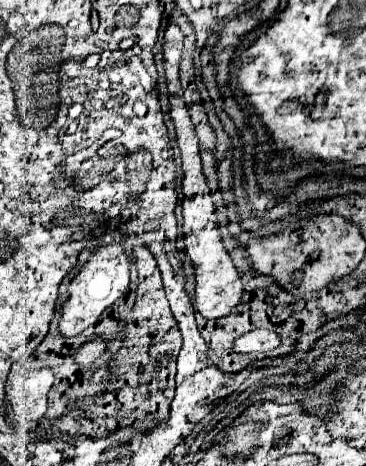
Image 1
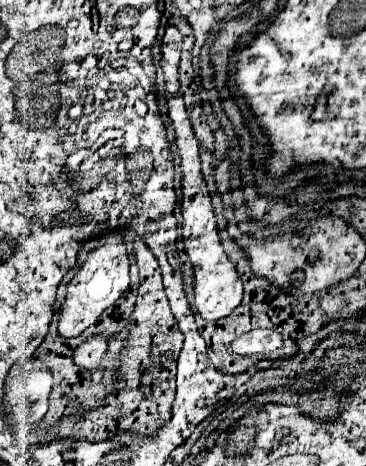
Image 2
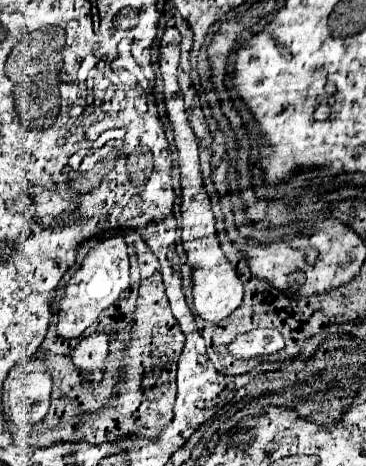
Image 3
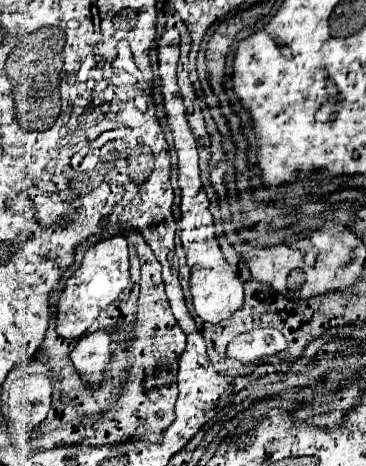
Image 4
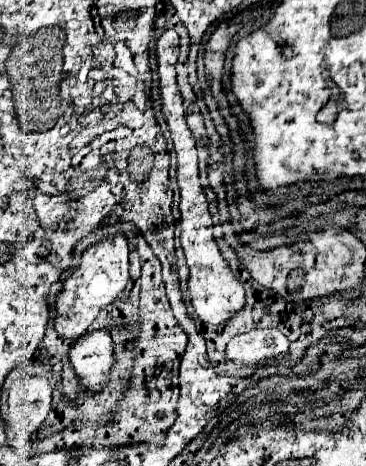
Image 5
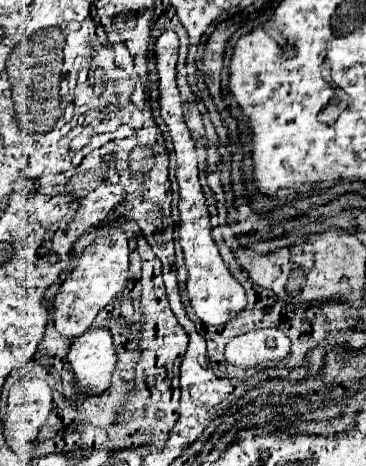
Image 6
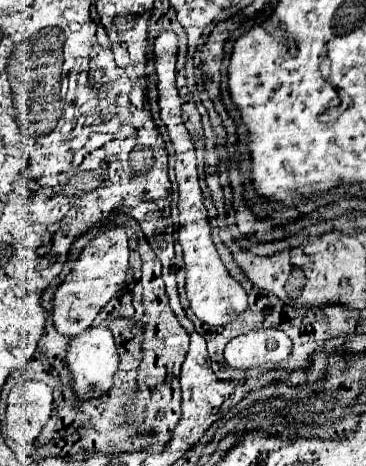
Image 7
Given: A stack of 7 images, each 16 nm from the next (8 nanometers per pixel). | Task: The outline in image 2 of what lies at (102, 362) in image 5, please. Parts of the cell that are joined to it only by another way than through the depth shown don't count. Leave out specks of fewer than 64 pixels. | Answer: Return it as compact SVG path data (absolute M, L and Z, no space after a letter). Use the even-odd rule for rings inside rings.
M94 334L86 338L76 350L74 350L74 364L86 372L98 372L102 370L102 358L108 352L108 338L104 334Z

